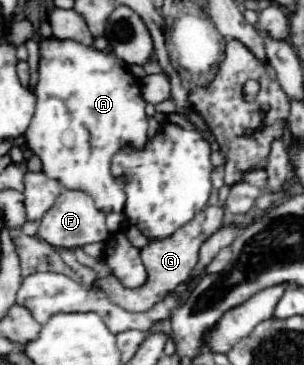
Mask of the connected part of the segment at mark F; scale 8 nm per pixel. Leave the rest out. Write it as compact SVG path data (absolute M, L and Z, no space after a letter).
M63 190L53 208L47 210L47 214L43 216L37 236L55 248L79 248L89 242L105 242L109 238L109 230L105 224L105 212L95 208L93 198L89 194Z

